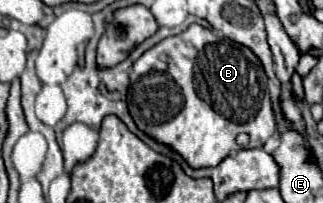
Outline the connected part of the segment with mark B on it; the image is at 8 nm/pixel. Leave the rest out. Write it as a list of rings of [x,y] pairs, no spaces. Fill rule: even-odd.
[[[200,24],[164,38],[134,62],[128,110],[146,136],[170,146],[192,168],[218,166],[232,150],[240,148],[236,136],[242,132],[250,136],[250,148],[262,148],[276,132],[260,60],[246,46],[218,38]]]

